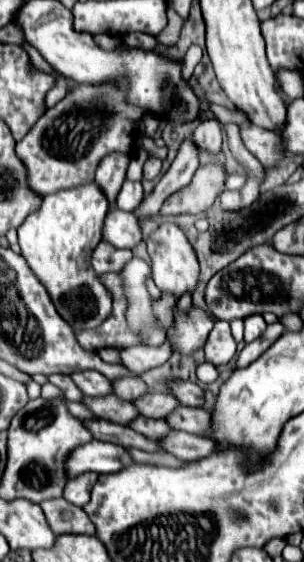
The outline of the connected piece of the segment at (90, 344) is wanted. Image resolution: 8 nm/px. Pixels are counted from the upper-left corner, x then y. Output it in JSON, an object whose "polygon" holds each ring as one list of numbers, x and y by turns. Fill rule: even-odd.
{"polygon":[[104,273,98,277,104,283,104,287,108,287,112,293,112,305,114,305,112,315,100,327,96,327,92,331,74,333,76,341,86,351,94,351,94,353,98,353,100,349,106,349,106,347,128,349,128,347,144,345,144,337,136,331,132,331,126,321,128,301,126,301,126,293,124,293,124,277,120,277,120,273]]}

